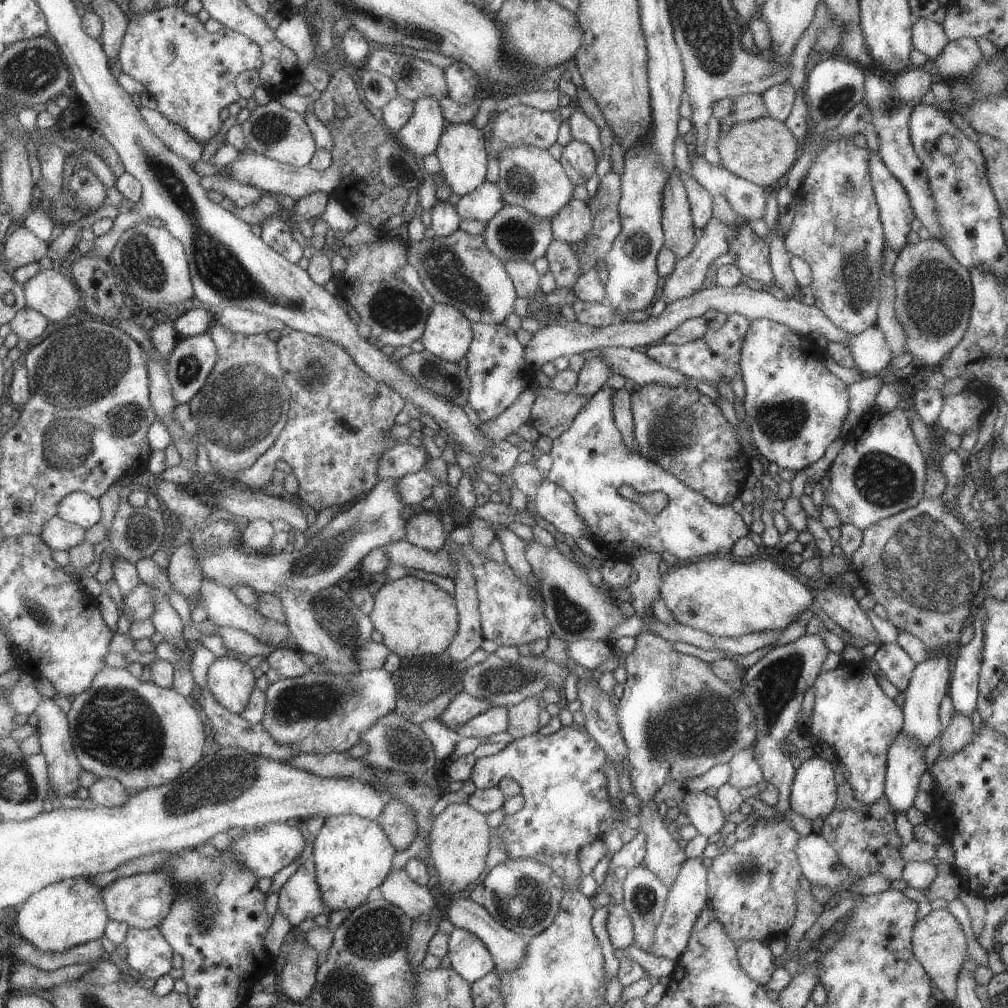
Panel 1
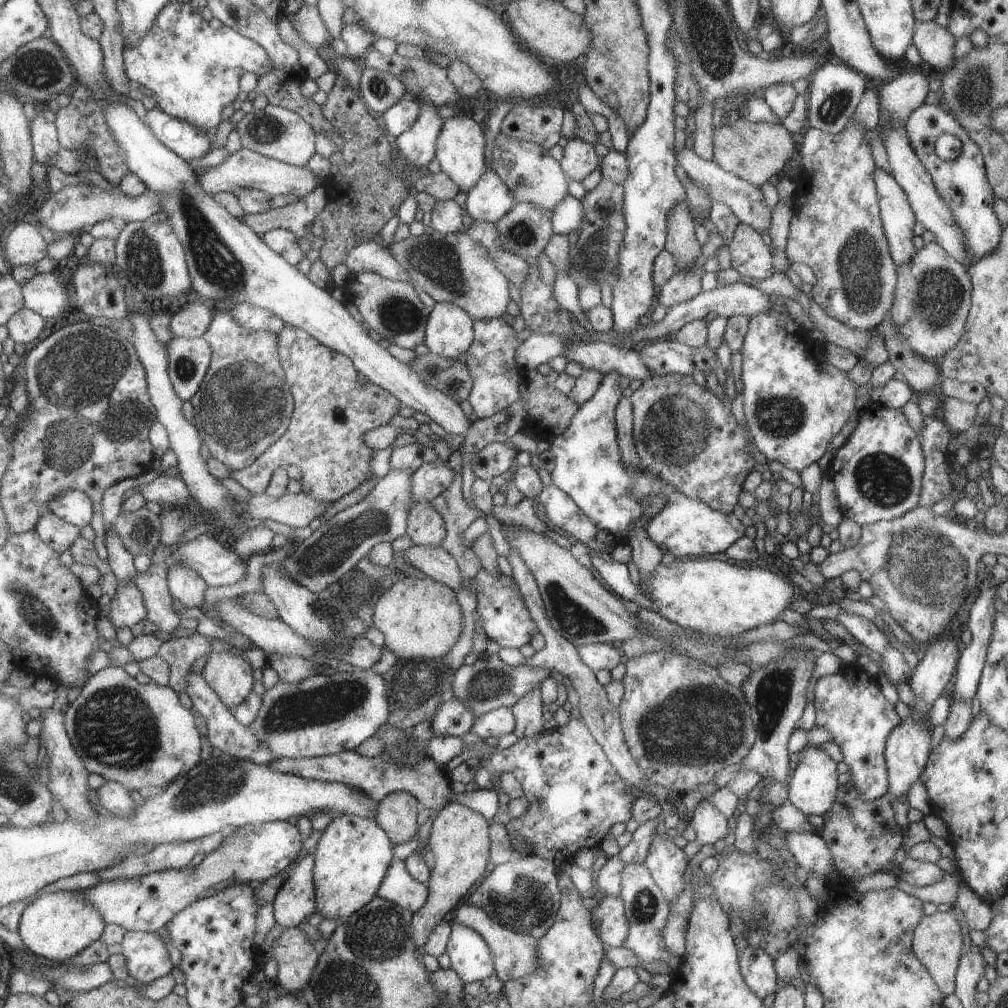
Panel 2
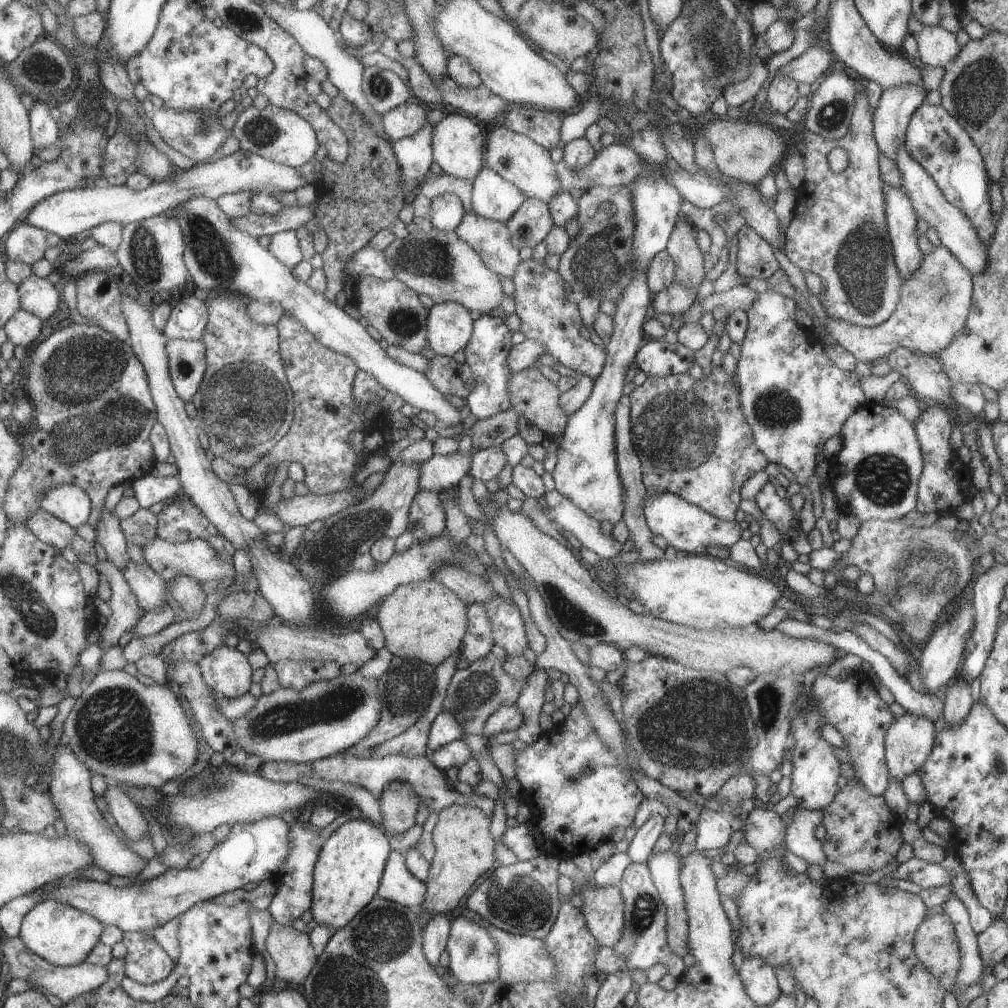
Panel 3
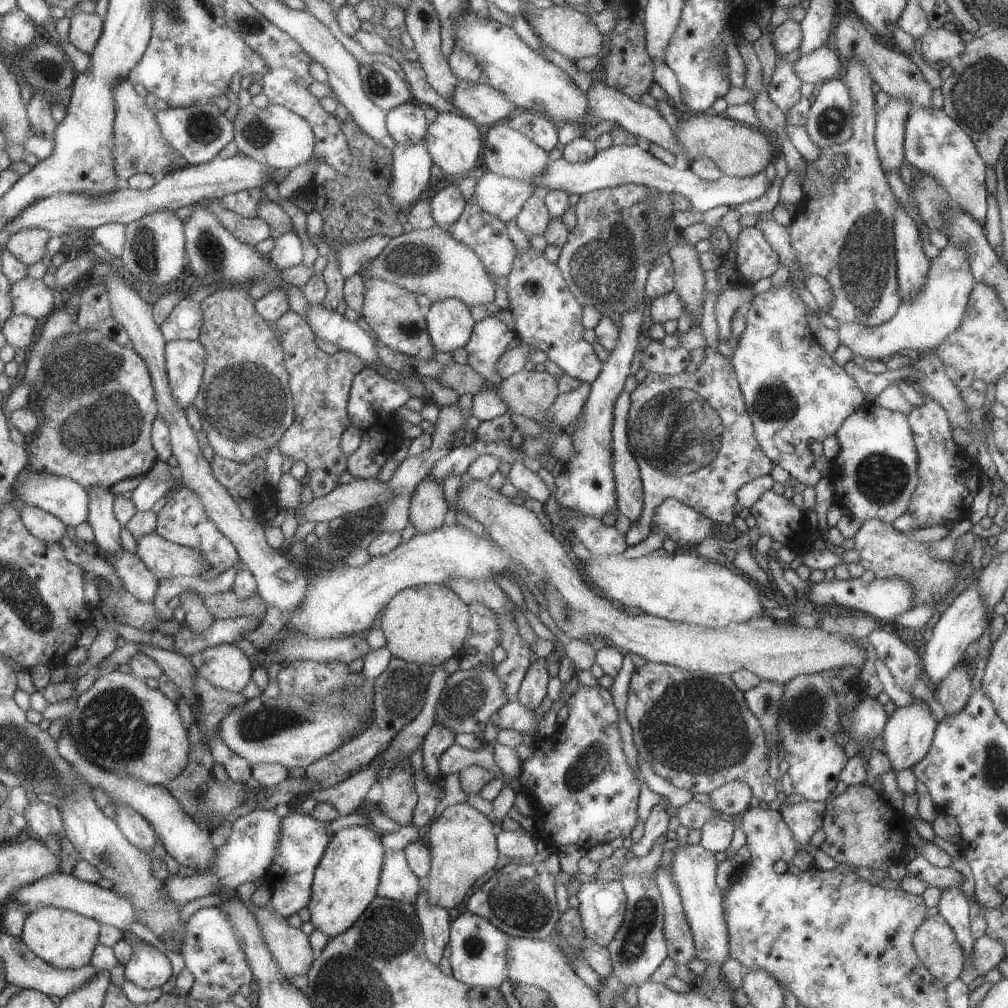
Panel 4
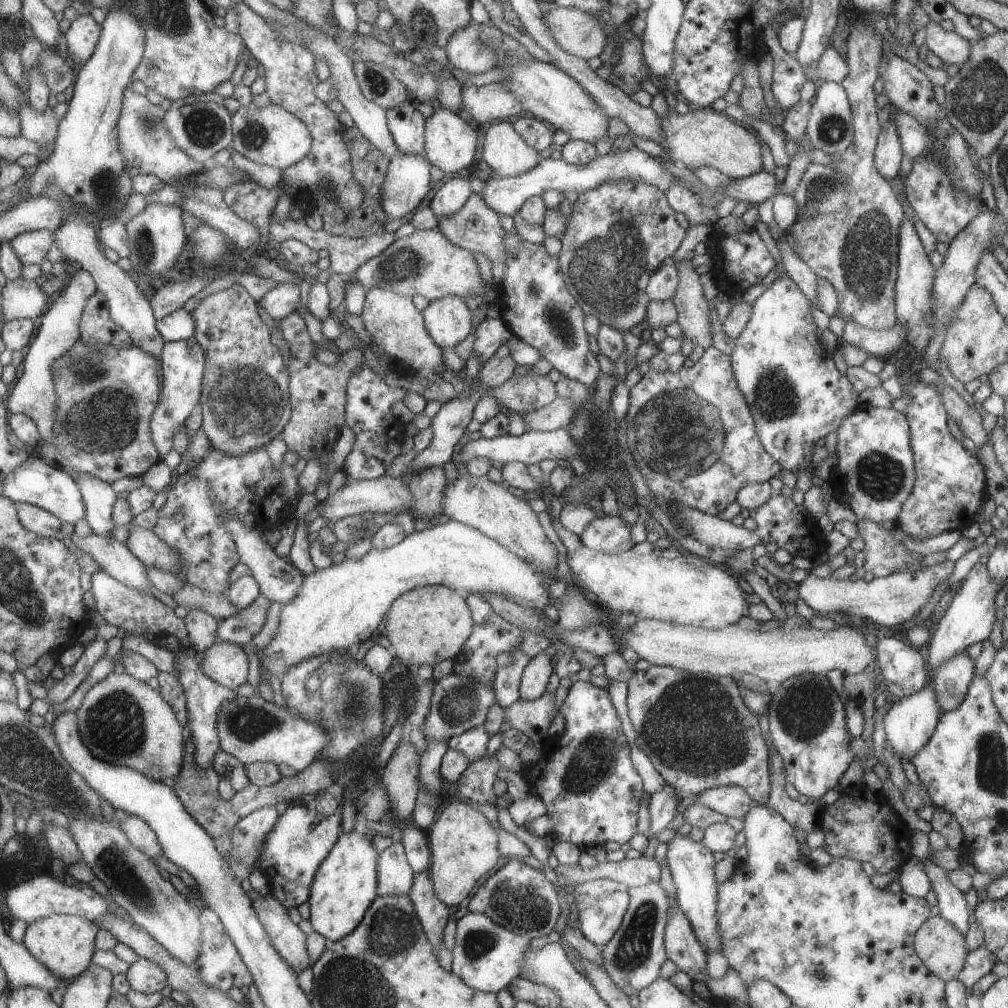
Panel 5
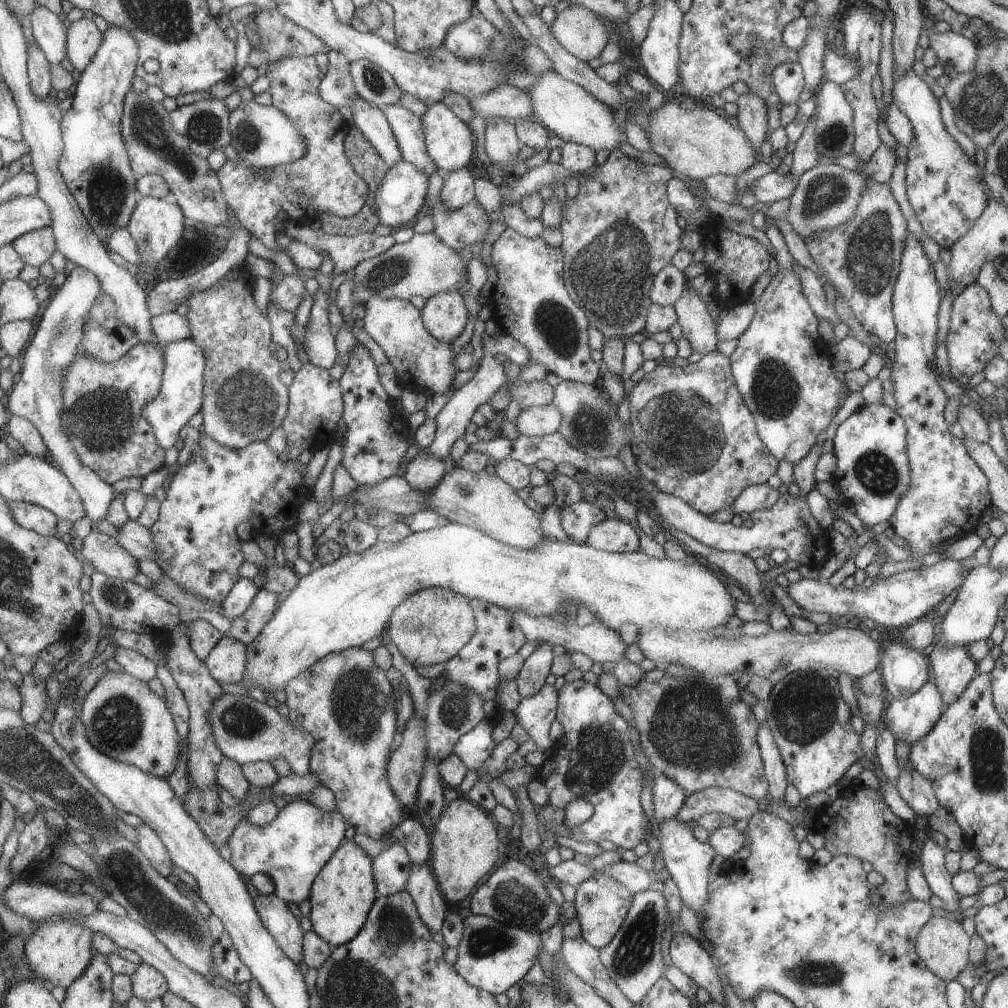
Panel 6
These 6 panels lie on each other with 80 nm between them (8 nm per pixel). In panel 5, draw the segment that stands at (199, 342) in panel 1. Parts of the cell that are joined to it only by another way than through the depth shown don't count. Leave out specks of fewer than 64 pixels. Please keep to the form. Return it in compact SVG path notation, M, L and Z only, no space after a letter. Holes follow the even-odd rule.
M191 337L187 340L164 341L159 361L162 385L150 416L150 437L162 458L172 448L173 435L184 426L185 418L198 410L205 357L203 349Z

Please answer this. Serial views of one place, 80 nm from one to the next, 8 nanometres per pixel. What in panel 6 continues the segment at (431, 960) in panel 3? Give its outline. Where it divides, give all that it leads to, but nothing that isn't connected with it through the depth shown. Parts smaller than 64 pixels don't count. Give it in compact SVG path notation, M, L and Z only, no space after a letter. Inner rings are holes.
M429 862L410 864L405 890L411 895L417 914L423 924L435 936L438 936L439 930L443 926L443 920L445 920L447 900L438 889Z

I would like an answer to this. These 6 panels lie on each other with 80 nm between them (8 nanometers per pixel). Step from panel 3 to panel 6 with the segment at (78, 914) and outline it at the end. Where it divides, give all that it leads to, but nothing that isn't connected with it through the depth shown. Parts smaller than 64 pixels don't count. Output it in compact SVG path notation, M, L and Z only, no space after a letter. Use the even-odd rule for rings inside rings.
M53 918L24 942L24 960L35 977L49 983L57 992L65 990L87 968L92 957L92 932L69 918Z

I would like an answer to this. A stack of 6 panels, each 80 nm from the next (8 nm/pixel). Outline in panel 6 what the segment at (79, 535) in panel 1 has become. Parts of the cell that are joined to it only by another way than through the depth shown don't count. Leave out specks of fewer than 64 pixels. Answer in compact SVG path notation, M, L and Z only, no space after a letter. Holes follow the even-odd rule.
M6 501L14 521L37 534L57 536L57 518L46 508L23 501Z

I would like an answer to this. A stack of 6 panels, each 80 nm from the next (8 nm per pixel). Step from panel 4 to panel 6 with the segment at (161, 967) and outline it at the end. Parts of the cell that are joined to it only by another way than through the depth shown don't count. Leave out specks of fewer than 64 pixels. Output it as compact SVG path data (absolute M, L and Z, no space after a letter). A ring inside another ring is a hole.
M141 962L130 976L132 994L139 1000L150 1001L154 998L162 998L167 992L168 986L165 977L154 968Z

